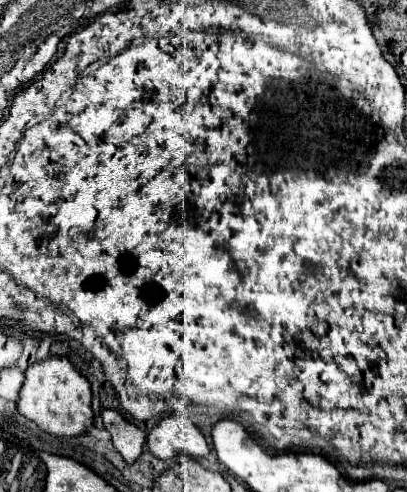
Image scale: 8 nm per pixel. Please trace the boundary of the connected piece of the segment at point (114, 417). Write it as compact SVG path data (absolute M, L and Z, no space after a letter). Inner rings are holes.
M104 409L102 419L104 419L104 427L112 435L114 447L122 453L122 457L128 463L134 463L142 453L142 447L146 443L146 433L140 427L128 423L118 411L112 409Z

